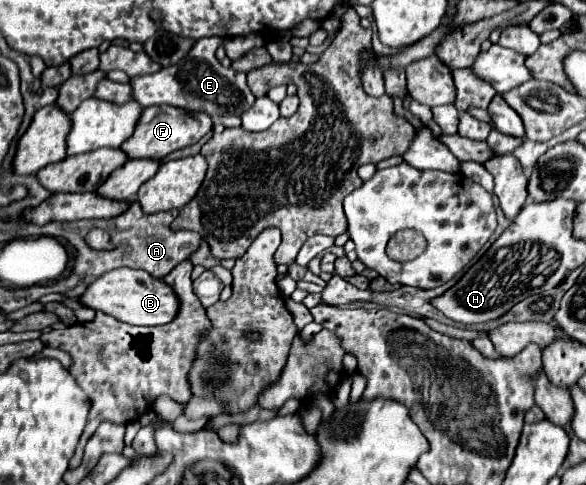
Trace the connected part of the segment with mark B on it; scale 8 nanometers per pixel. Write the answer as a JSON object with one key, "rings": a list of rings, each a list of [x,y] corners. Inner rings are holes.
{"rings":[[[115,268],[111,272],[101,274],[97,280],[93,280],[87,290],[79,296],[79,302],[85,308],[101,310],[107,316],[113,316],[119,322],[135,324],[135,326],[159,326],[167,324],[175,318],[177,302],[175,292],[163,284],[163,280],[155,280],[151,274],[143,270],[133,268]]]}

